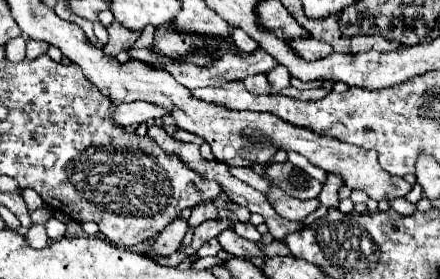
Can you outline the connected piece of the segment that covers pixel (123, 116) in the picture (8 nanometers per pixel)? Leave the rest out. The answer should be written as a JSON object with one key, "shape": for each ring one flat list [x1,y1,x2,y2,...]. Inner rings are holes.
{"shape":[[127,103,127,105,117,105,115,113,111,113,115,125,127,127,127,125,139,125,145,123,147,119,157,119,168,115,163,108,150,103]]}

